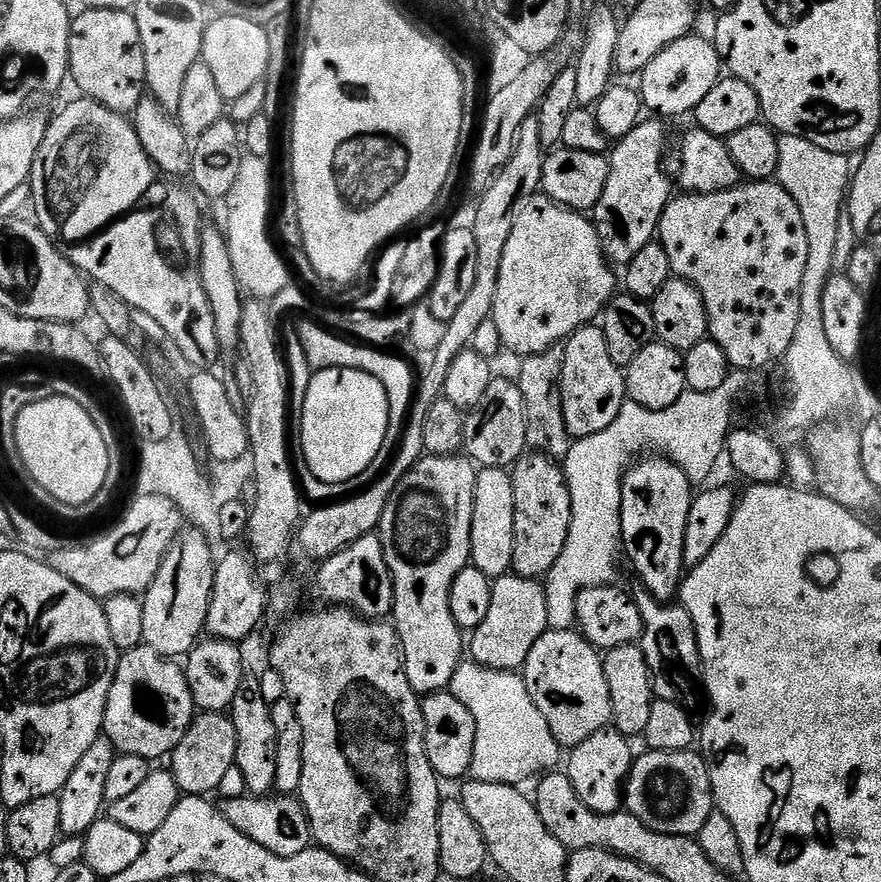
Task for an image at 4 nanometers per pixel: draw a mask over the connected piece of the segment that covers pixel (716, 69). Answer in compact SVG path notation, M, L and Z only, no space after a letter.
M695 34L683 36L678 42L666 46L650 66L639 73L638 91L643 100L643 107L649 113L660 118L684 116L695 113L698 102L714 90L722 78L722 61L716 52L715 43L704 40Z

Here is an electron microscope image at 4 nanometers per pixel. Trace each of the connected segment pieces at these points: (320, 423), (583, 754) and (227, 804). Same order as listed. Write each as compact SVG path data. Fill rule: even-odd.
M352 369L313 371L298 431L300 448L313 479L333 486L345 486L358 478L382 450L387 426L387 392L377 378Z
M609 726L598 734L590 734L586 742L571 749L566 756L566 771L578 798L590 806L598 814L614 814L621 811L622 793L628 779L628 771L632 768L634 751L629 737L617 732L615 727Z
M245 794L242 798L230 798L223 801L222 811L226 822L234 826L234 830L246 834L250 842L258 842L270 854L278 854L278 858L294 858L294 854L302 854L313 847L312 827L304 809L304 803L292 794L265 794L253 796Z

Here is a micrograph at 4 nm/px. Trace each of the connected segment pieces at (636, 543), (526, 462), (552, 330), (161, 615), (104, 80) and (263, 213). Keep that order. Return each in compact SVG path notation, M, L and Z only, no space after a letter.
M663 454L645 455L643 459L633 463L625 471L622 482L622 510L620 511L622 552L627 563L628 560L632 563L633 570L644 583L641 584L643 591L650 593L656 600L675 601L686 575L683 542L693 497L694 485L689 482L687 474Z
M529 451L512 465L514 482L514 558L512 572L522 578L540 580L558 562L562 550L566 550L566 538L570 535L572 499L570 486L564 477L564 469L543 451Z
M543 194L523 201L518 218L514 222L514 234L510 234L510 242L506 242L506 254L502 254L498 294L494 294L491 319L498 326L503 347L517 352L520 358L538 355L567 341L577 330L593 323L613 296L617 295L618 276L612 271L613 265L604 255L596 225L587 215L564 208Z
M185 527L168 549L154 582L142 596L142 634L147 647L160 656L184 658L200 643L206 632L206 614L210 610L215 573L216 566L212 563L206 538L196 527Z
M90 8L72 17L68 70L71 83L81 88L87 99L115 112L131 114L146 94L146 58L142 54L142 38L138 38L138 22L131 11L123 8Z
M247 154L241 155L238 166L238 178L234 181L234 190L226 197L230 208L230 222L226 229L230 258L233 260L234 274L241 289L246 290L249 297L261 302L275 301L280 292L289 291L288 272L289 265L280 257L278 249L272 245L268 237L268 211L272 208L272 168L269 158L258 158Z

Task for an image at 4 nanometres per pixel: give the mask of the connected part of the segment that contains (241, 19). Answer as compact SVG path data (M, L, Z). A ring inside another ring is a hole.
M247 14L217 15L214 20L216 21L213 24L211 21L204 30L202 59L214 73L214 79L222 98L226 102L231 102L240 99L242 94L252 89L253 85L257 85L259 80L267 77L270 62L268 30L258 22L251 21Z

